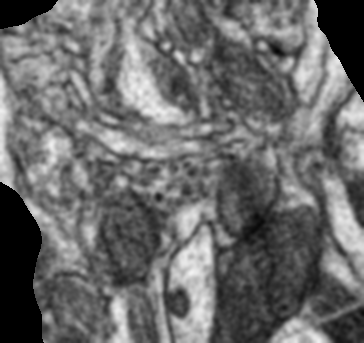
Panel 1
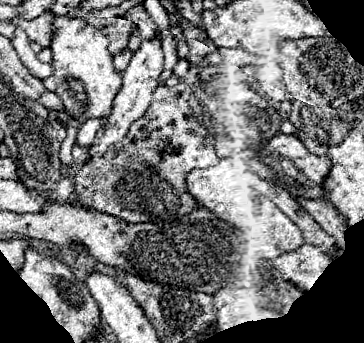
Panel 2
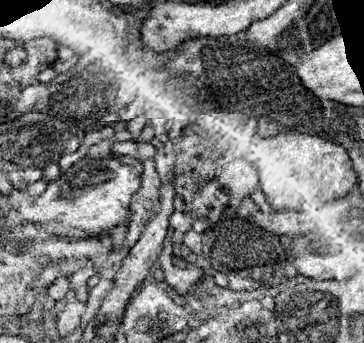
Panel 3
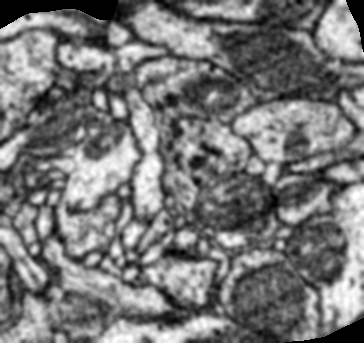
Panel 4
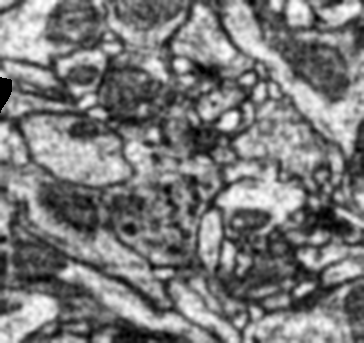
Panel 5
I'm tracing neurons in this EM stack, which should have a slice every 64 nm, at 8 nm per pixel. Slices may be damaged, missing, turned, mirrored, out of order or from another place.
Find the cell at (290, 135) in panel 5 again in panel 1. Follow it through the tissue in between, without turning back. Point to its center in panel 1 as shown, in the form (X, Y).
(107, 99)

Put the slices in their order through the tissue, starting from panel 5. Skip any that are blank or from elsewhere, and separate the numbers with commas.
5, 4, 2, 1, 3

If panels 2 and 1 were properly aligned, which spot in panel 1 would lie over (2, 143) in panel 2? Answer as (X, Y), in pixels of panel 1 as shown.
(264, 53)

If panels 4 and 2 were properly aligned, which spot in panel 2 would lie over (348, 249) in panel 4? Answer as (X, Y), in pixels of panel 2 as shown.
(348, 137)

